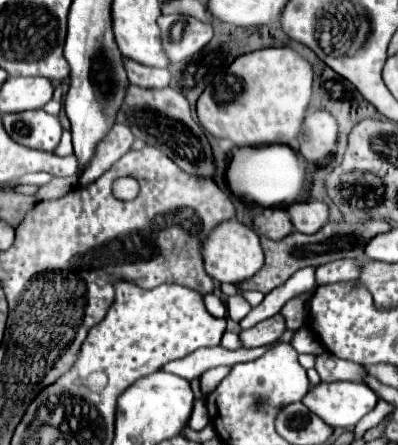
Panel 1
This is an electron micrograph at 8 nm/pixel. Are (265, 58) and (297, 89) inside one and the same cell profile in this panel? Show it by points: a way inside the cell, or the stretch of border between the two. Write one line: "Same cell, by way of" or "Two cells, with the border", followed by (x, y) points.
Same cell, by way of (285, 76)

